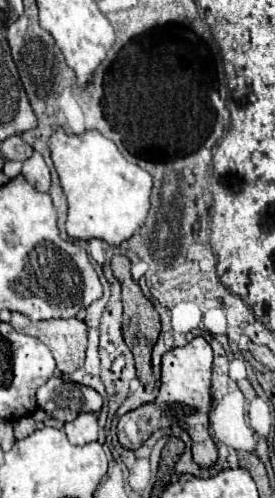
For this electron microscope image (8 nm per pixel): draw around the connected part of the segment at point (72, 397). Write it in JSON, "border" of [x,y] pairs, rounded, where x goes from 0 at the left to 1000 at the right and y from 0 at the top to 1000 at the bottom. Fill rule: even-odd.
{"border":[[[185,757],[156,777],[135,781],[135,813],[178,837],[215,845],[265,845],[295,829],[353,829],[375,813],[367,793],[309,773]]]}

